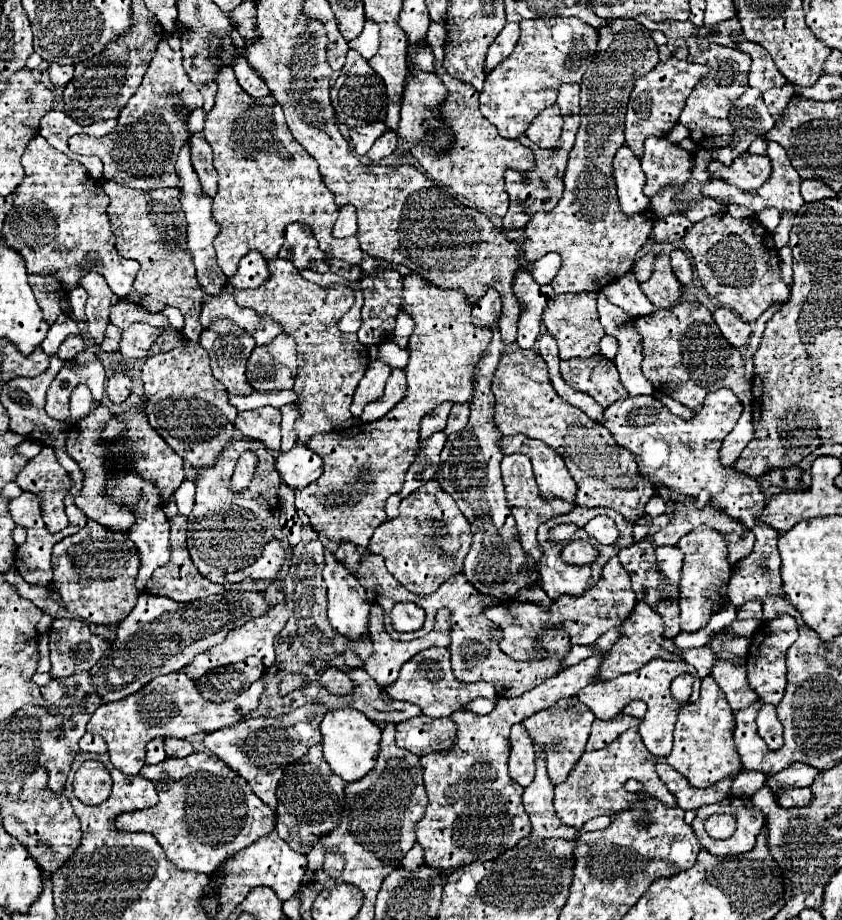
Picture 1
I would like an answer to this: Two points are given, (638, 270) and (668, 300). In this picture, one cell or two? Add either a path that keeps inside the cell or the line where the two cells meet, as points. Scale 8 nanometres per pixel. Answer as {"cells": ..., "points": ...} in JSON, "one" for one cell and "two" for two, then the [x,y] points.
{"cells":"two","points":[[639,284],[648,281],[648,279],[650,278],[650,275],[653,271],[653,258],[655,258],[655,256],[658,253]]}

